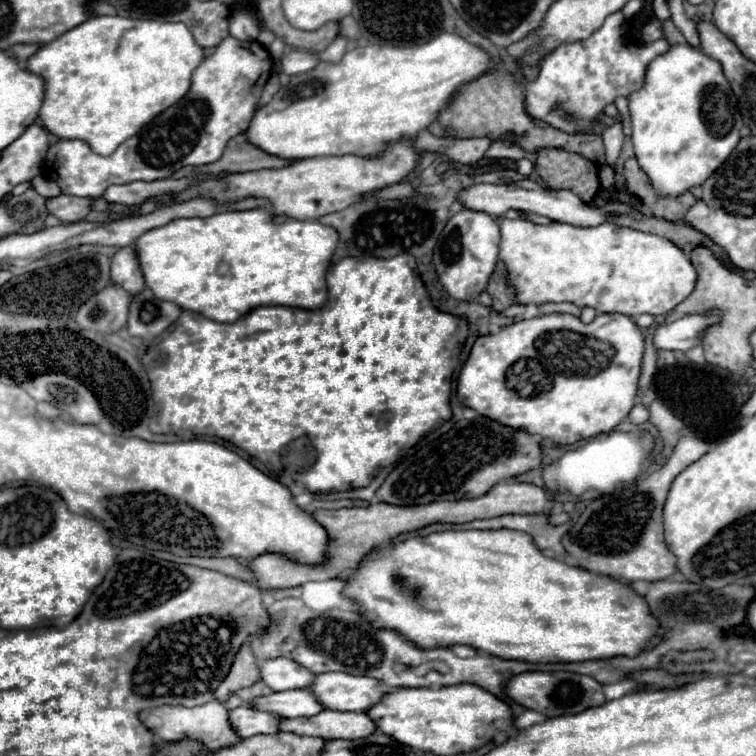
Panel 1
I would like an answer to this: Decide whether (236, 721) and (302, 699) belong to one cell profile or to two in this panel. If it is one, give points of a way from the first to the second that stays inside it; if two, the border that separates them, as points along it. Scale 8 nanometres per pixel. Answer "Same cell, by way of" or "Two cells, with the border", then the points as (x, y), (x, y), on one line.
Two cells, with the border (248, 703), (254, 710), (268, 712), (268, 714), (275, 714), (276, 716), (279, 716), (281, 718)

